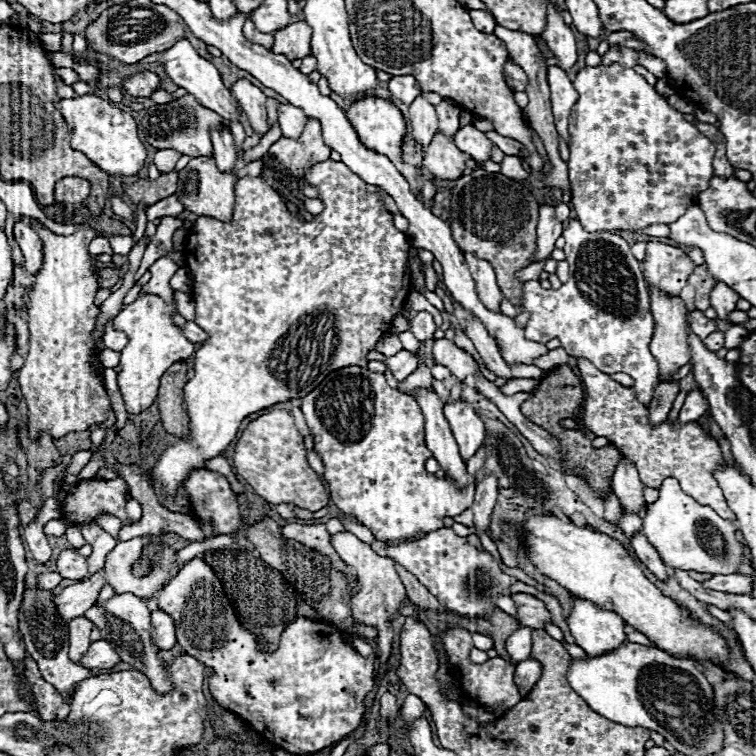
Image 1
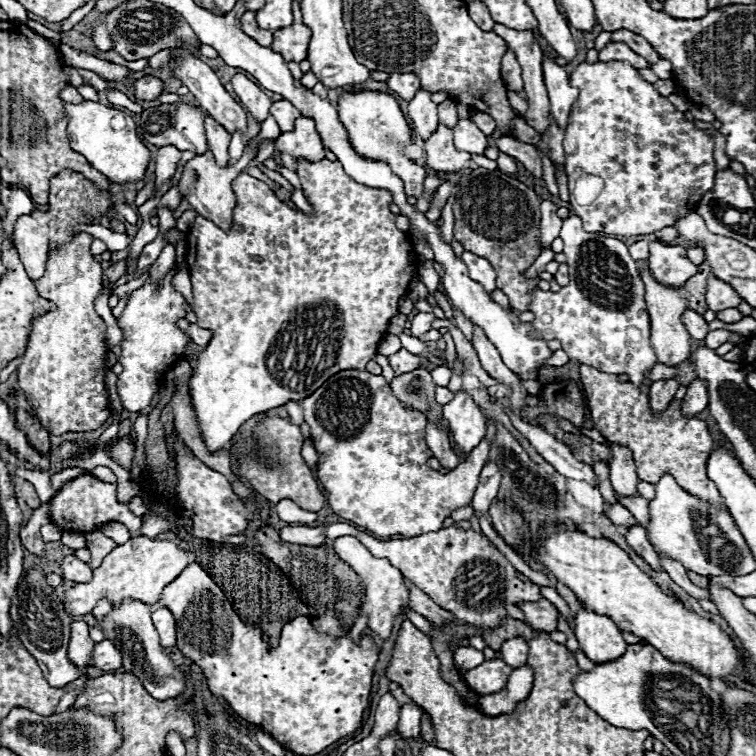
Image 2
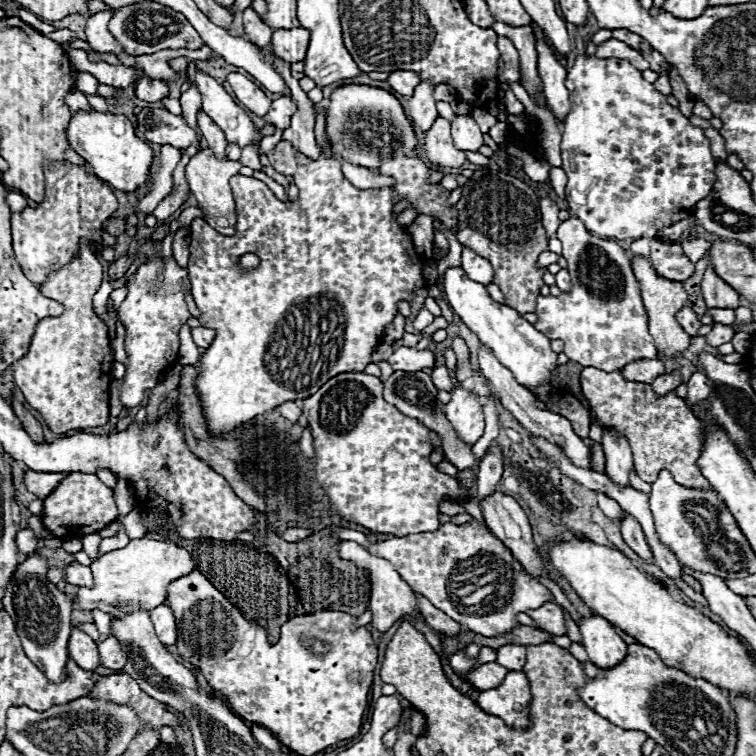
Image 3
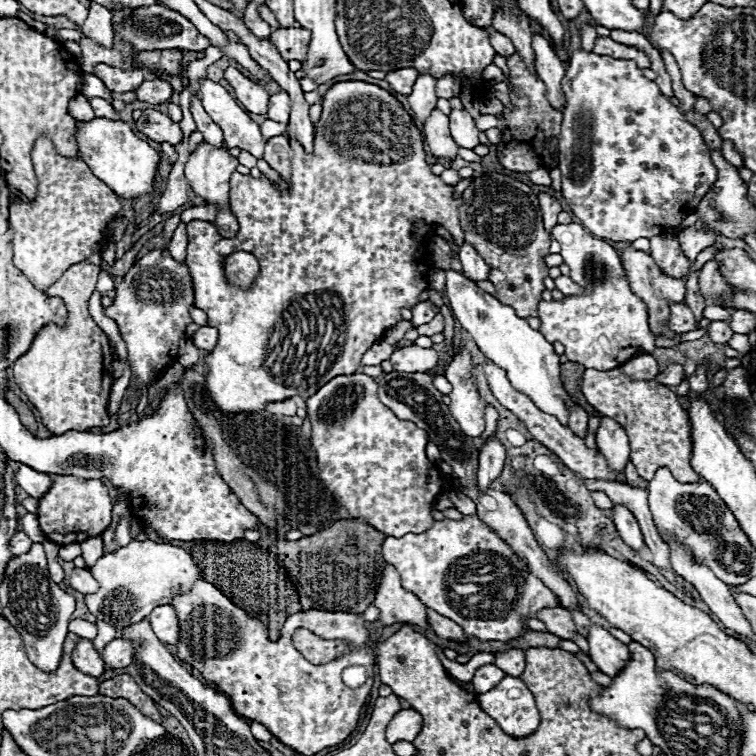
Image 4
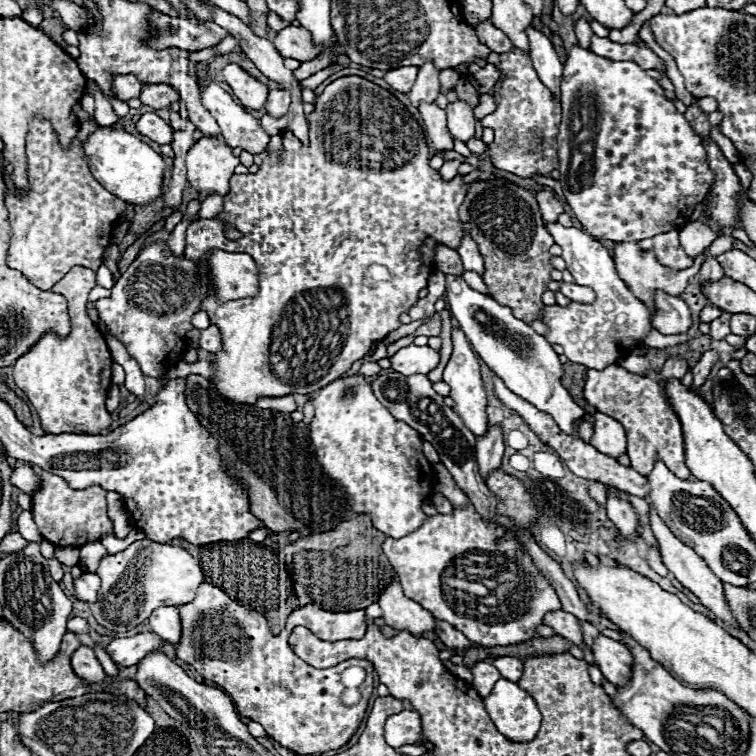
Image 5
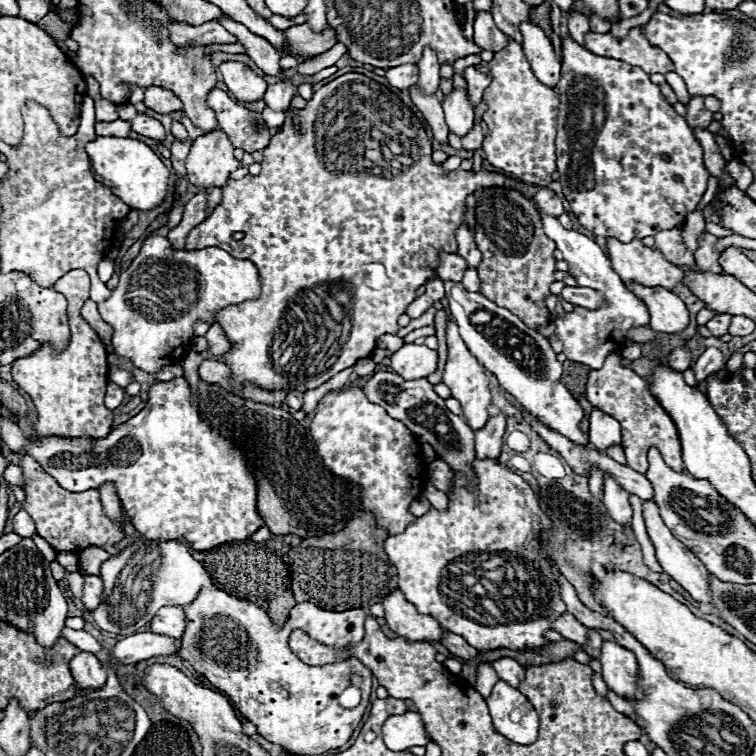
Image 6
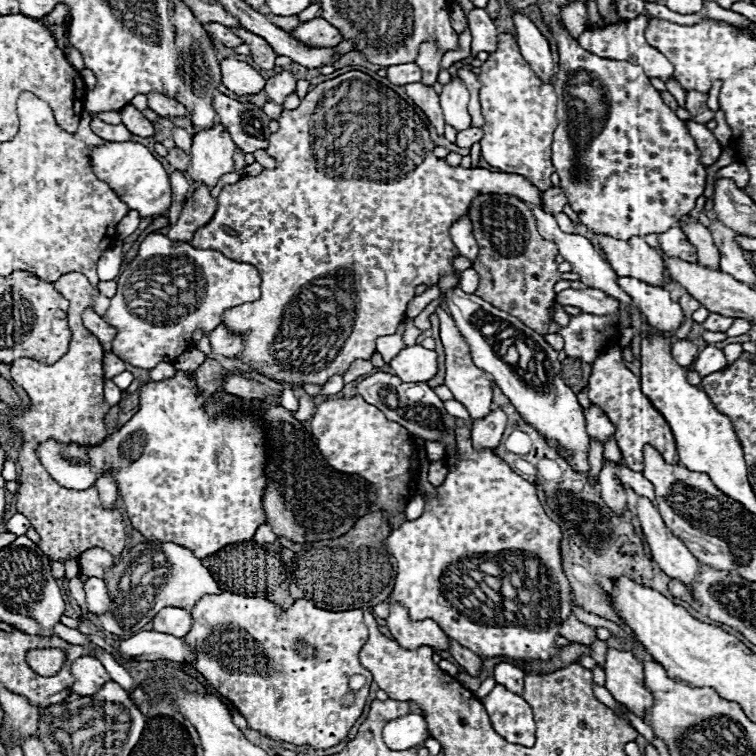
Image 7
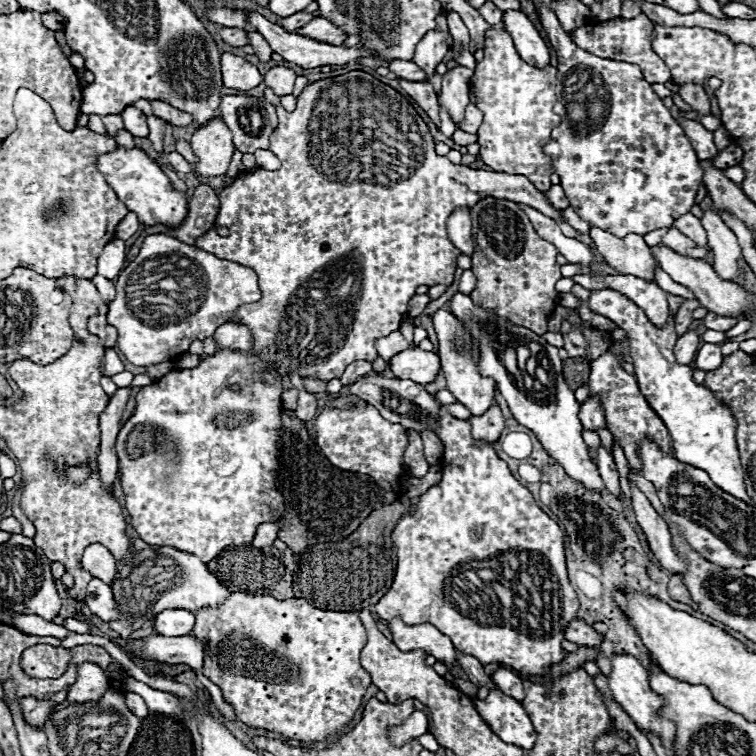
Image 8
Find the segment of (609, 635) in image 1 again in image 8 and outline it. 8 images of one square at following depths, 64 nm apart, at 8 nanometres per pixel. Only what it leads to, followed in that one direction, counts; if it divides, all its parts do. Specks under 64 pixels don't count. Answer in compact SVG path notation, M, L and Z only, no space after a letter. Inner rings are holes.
M614 654L610 660L610 674L608 674L608 688L612 692L612 698L630 714L630 718L640 726L640 728L648 728L652 734L656 734L664 748L668 750L668 754L672 754L672 740L674 740L674 724L668 722L666 718L658 716L658 710L666 704L662 696L658 696L656 692L650 690L648 686L648 670L634 658L628 654Z

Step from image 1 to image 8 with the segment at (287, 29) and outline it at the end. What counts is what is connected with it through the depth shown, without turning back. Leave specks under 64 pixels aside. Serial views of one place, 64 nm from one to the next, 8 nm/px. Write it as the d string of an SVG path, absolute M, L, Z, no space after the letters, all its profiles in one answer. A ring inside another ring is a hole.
M316 16L310 20L310 24L298 28L300 36L310 36L312 40L326 40L326 44L342 44L346 40L346 34L336 28L330 20Z

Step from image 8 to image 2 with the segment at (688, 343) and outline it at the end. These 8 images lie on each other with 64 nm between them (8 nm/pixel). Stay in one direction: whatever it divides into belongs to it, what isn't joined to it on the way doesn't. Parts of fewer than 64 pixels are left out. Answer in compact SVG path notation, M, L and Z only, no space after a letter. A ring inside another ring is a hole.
M676 380L652 382L652 386L650 386L650 408L652 408L652 412L662 414L670 406L670 400L674 400L674 394L678 388L680 388L680 384Z

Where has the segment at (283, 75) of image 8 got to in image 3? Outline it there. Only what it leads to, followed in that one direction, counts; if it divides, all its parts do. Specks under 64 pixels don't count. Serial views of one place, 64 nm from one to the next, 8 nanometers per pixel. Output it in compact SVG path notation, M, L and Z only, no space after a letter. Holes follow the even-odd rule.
M280 96L278 100L272 102L270 112L268 112L268 122L274 126L286 130L290 128L290 116L296 112L296 104L288 96Z

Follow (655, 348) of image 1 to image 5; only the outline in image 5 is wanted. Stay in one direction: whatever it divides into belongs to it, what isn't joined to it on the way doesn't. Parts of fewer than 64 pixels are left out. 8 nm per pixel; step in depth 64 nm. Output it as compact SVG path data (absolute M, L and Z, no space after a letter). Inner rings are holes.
M720 236L720 238L716 238L716 240L712 242L712 246L710 246L706 252L702 252L702 254L698 254L698 256L694 258L694 264L692 264L690 268L680 270L680 272L674 272L674 270L662 266L662 264L656 260L654 252L650 252L650 250L640 250L636 242L620 242L620 244L616 244L616 248L614 248L614 262L616 262L618 276L628 284L628 288L632 290L632 294L634 294L636 298L640 298L640 300L652 310L652 316L654 316L654 292L656 292L656 290L670 292L670 296L680 296L680 294L686 290L688 280L698 274L698 270L700 270L700 266L702 266L702 260L706 260L706 256L718 256L718 254L730 250L730 248L732 248L732 238L730 238L730 236Z

